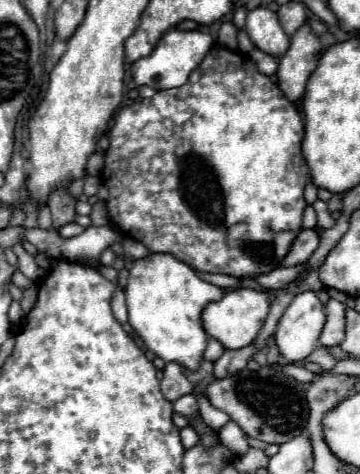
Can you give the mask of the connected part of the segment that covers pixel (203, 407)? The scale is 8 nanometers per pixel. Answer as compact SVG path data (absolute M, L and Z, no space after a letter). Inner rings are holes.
M195 392L195 396L197 396L197 404L199 404L199 414L201 414L201 418L205 420L207 426L211 426L217 432L221 426L225 426L229 422L227 414L223 414L217 408L213 408L203 392Z

